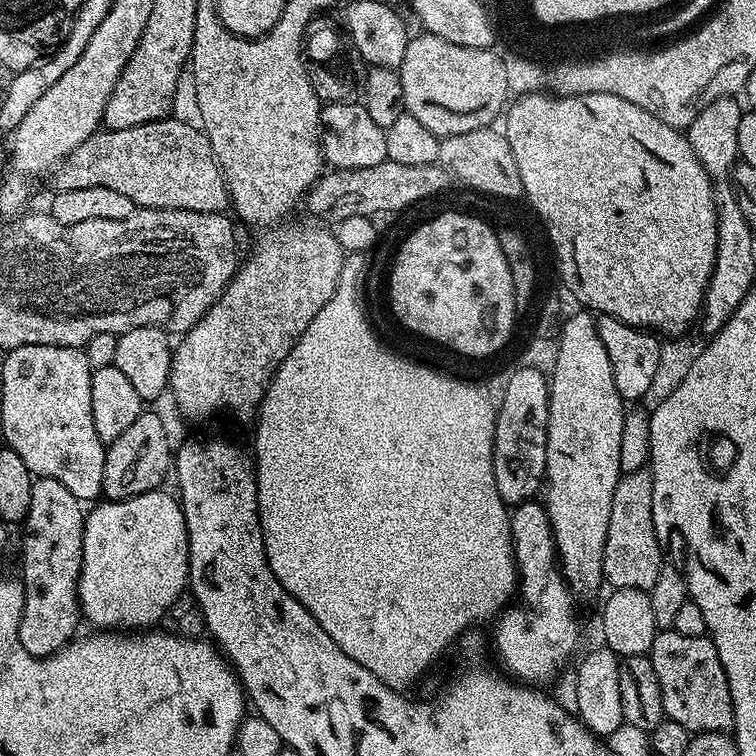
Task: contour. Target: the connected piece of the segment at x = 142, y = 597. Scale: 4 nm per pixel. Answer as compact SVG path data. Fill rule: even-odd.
M165 490L138 494L129 500L105 499L97 503L93 512L89 511L84 518L84 545L82 546L82 566L80 567L80 581L78 582L78 594L80 595L80 610L85 621L88 620L96 630L148 630L164 616L164 611L179 598L185 595L189 587L188 582L188 531L184 521L184 511L180 508L180 501Z

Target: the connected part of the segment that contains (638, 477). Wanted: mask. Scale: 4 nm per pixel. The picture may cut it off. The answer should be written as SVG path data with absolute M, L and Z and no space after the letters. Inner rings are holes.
M648 468L625 472L620 477L618 486L614 486L614 502L610 506L610 526L606 530L606 546L604 547L604 580L612 583L613 589L637 588L648 592L658 582L658 574L662 567L660 560L661 537L656 534L654 526L654 482Z

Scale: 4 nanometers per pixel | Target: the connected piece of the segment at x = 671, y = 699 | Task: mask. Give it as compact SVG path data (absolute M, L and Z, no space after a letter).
M671 630L657 631L650 659L654 666L654 674L658 674L658 686L662 686L662 706L665 717L678 726L682 726L689 734L698 732L728 732L734 722L734 710L730 698L730 686L726 682L726 670L722 666L722 658L718 658L718 650L711 636L705 634L698 638L690 638L686 634L678 634Z

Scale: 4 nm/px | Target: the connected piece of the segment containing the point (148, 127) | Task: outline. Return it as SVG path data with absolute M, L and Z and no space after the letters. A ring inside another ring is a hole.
M172 119L146 122L136 128L97 130L55 169L55 191L106 186L130 198L137 208L223 213L230 204L228 187L208 136L195 123Z

